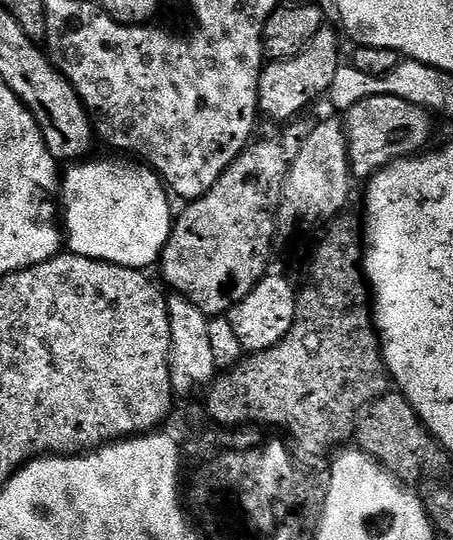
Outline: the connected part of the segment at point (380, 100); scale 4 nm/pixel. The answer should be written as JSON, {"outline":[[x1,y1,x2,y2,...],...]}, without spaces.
{"outline":[[379,94,356,102,355,106,343,112,349,147,349,171,358,181,365,182,387,165,420,153,433,136,431,117,429,109,403,98,392,97,391,94]]}

